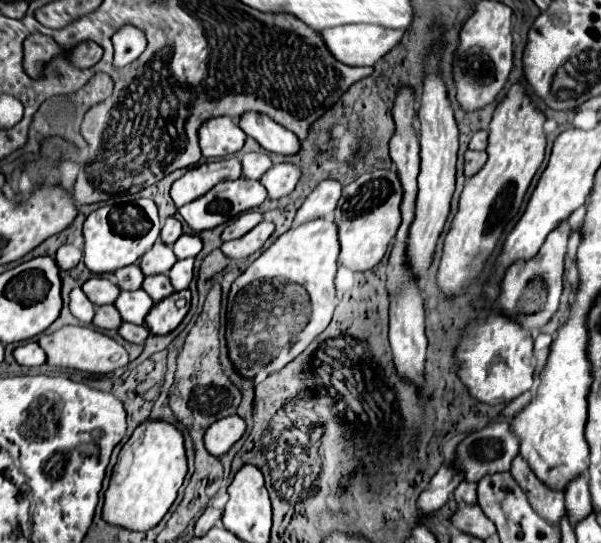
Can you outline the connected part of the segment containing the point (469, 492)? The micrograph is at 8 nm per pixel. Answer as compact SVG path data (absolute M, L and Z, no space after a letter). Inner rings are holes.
M462 481L454 491L454 499L458 505L474 505L476 503L476 483Z

